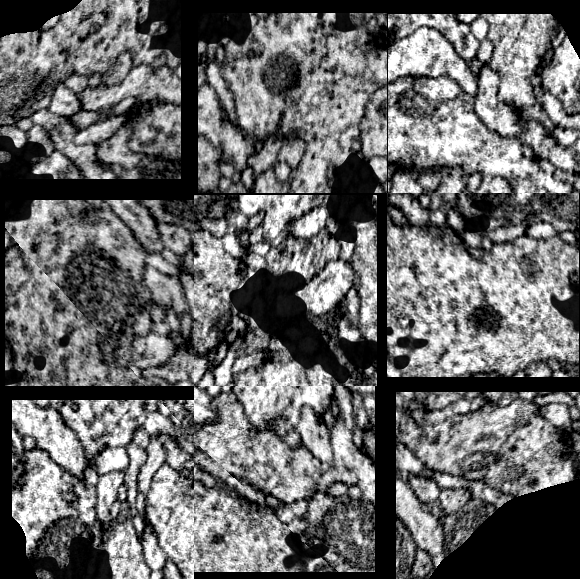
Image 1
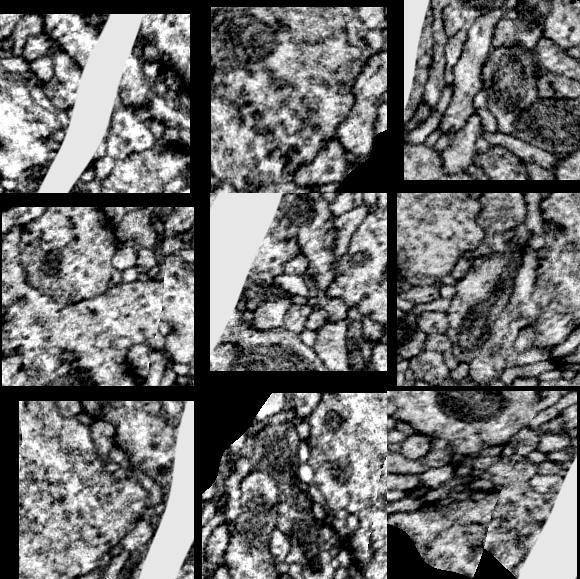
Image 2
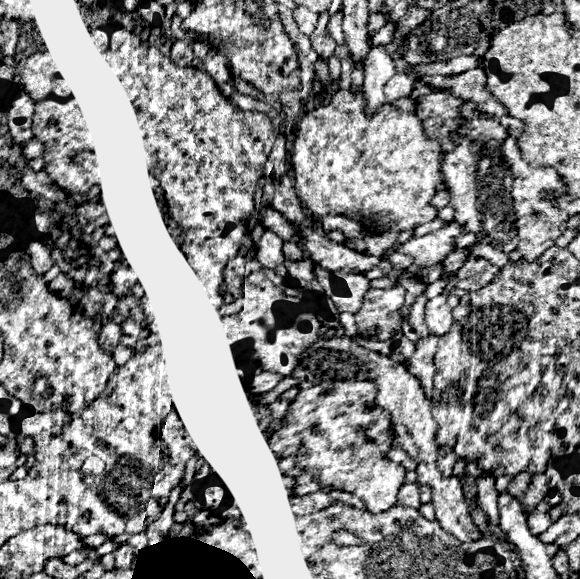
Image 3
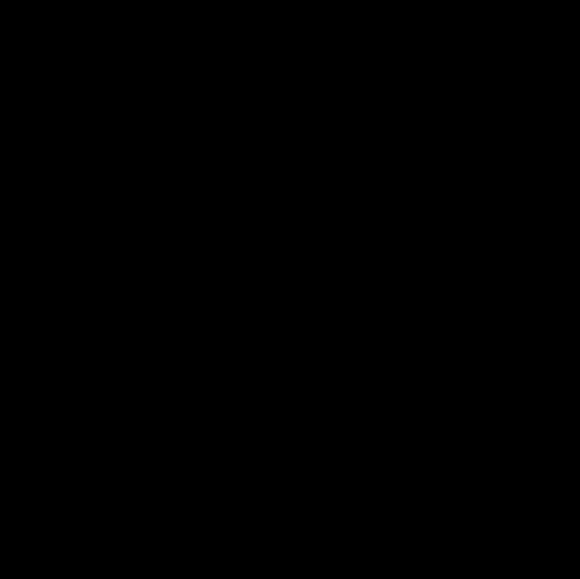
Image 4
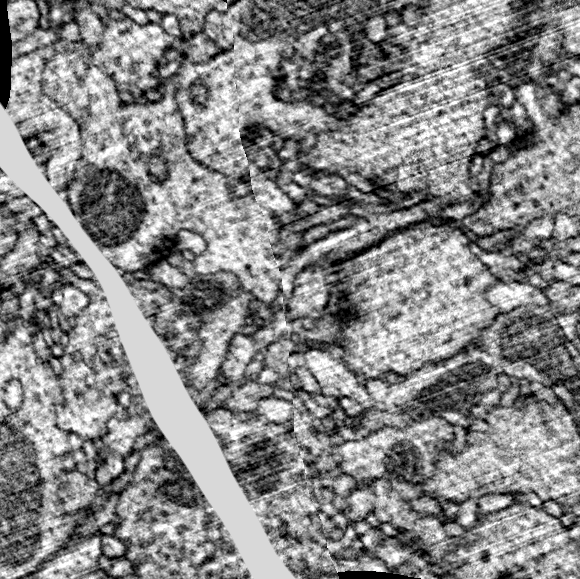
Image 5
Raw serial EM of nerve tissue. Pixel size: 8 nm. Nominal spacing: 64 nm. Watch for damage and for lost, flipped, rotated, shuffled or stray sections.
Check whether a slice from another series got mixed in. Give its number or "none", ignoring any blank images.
none

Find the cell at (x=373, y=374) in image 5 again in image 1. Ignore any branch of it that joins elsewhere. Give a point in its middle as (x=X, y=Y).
(x=271, y=390)

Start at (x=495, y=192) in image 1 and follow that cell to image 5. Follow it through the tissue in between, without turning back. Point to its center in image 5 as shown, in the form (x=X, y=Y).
(x=308, y=44)

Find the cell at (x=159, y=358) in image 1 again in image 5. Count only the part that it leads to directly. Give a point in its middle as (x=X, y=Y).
(x=320, y=406)

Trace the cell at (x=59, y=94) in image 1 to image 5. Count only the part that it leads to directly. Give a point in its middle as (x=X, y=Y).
(x=114, y=353)

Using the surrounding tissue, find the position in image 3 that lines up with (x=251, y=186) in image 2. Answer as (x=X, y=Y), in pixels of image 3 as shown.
(x=544, y=467)

